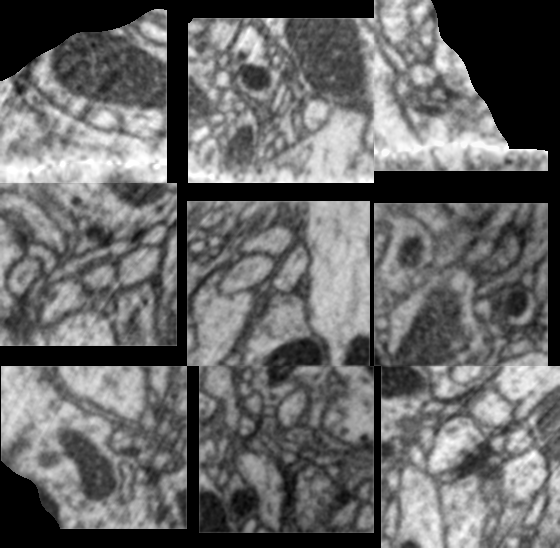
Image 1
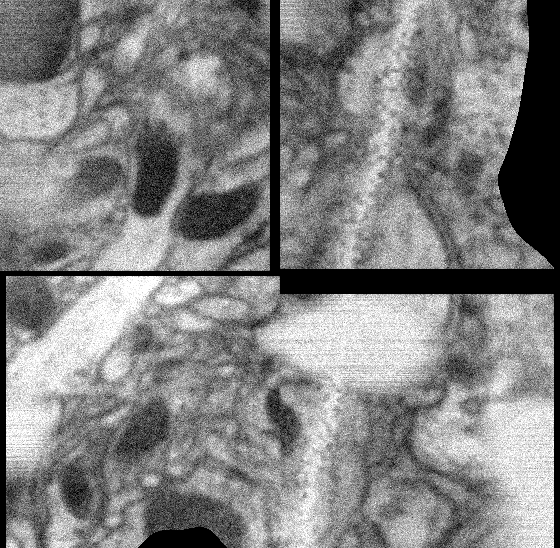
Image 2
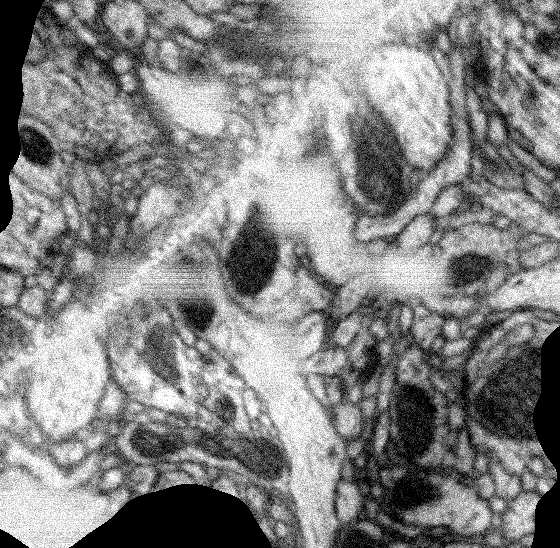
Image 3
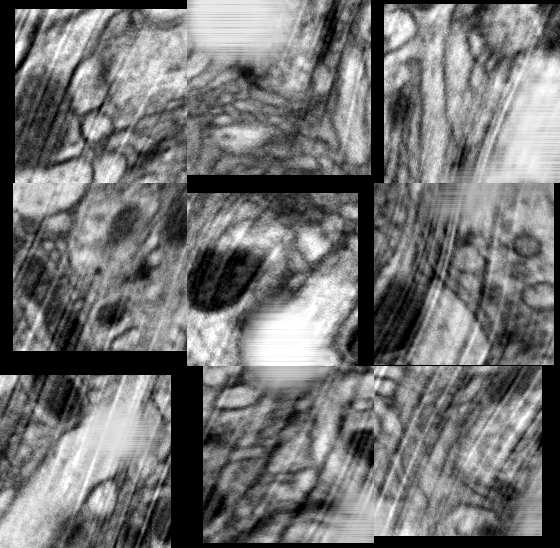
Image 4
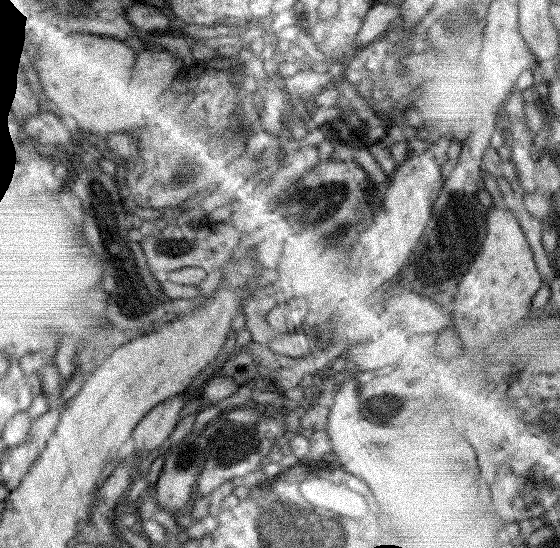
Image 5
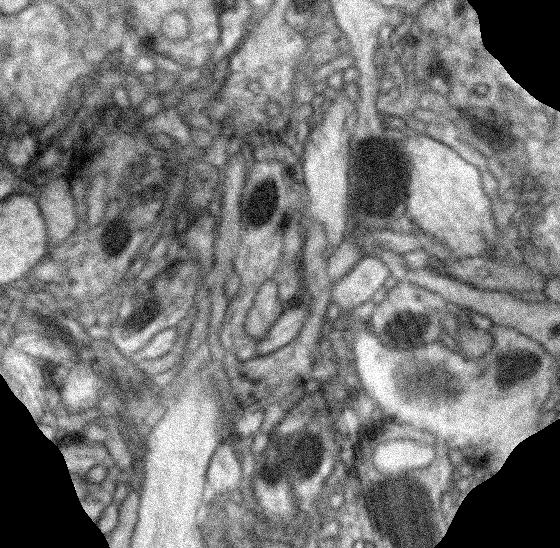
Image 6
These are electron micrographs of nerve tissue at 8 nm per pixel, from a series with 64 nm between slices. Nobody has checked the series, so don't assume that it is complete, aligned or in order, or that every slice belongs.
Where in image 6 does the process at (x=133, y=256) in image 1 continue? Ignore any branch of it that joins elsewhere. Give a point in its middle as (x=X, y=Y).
(x=357, y=286)

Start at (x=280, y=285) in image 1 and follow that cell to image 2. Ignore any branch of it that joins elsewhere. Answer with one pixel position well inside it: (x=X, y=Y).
(x=183, y=294)

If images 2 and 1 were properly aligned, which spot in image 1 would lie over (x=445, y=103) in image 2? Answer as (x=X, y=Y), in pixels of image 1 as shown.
(x=155, y=520)

